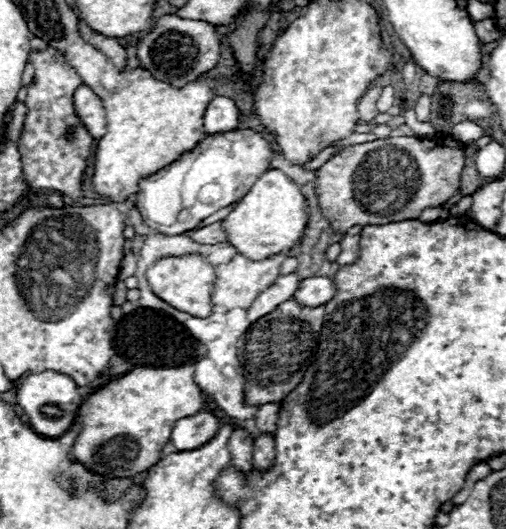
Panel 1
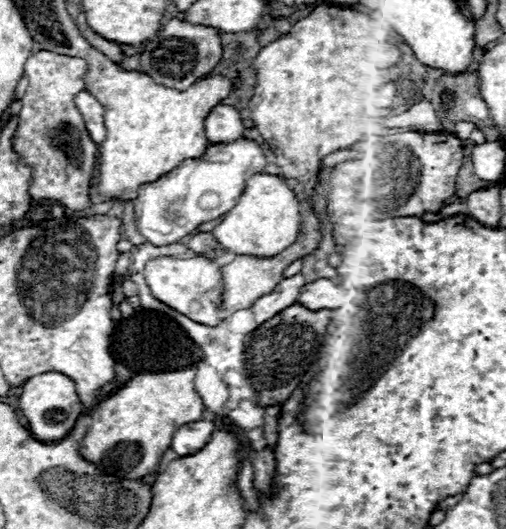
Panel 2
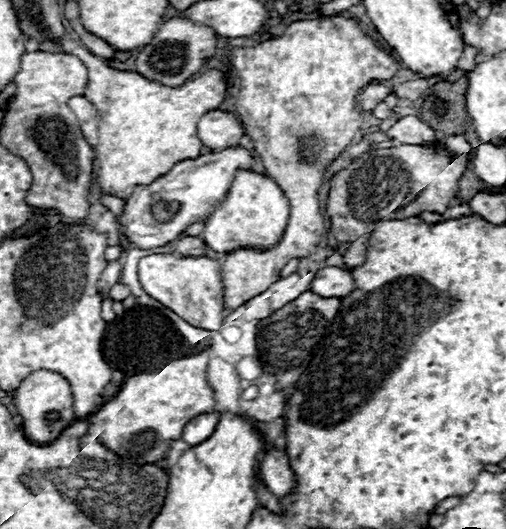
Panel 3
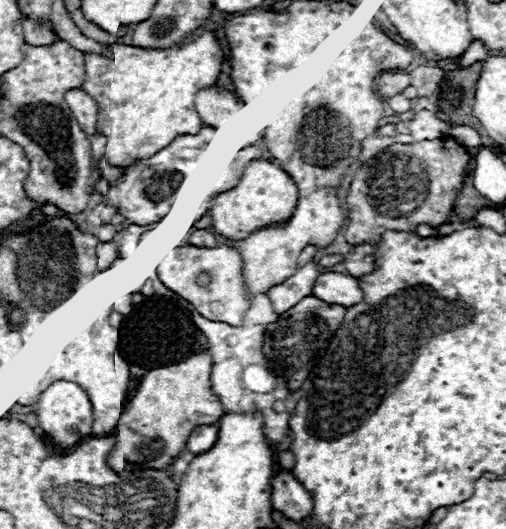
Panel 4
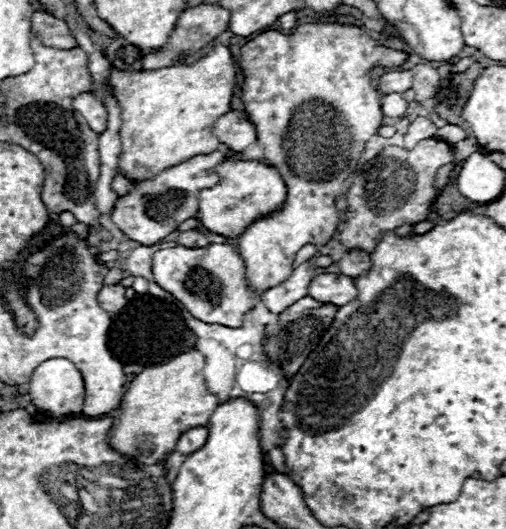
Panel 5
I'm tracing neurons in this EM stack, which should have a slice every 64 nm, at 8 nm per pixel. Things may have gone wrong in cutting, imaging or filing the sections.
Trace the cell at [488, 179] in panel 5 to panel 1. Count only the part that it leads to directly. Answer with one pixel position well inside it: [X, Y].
[491, 161]

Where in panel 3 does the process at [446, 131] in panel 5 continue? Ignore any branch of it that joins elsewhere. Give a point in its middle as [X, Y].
[457, 146]

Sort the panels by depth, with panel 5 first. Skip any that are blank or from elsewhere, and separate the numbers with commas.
5, 4, 3, 2, 1

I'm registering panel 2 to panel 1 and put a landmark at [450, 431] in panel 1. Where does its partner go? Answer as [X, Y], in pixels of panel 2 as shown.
[451, 426]

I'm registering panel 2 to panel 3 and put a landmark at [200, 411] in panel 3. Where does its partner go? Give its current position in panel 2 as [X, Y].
[191, 422]

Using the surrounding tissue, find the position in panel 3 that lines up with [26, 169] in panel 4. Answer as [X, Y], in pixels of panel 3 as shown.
[31, 181]

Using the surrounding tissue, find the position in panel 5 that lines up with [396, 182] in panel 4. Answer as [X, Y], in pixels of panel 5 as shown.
[387, 181]

